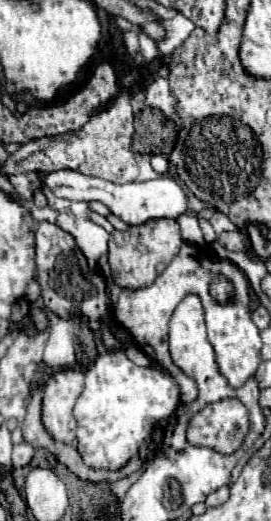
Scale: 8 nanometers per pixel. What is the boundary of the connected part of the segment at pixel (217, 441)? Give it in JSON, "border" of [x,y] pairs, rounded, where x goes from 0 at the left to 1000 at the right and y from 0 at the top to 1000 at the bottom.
{"border":[[[827,766],[738,785],[694,812],[694,850],[760,854],[812,869],[878,862],[915,831],[915,793],[878,766]]]}

